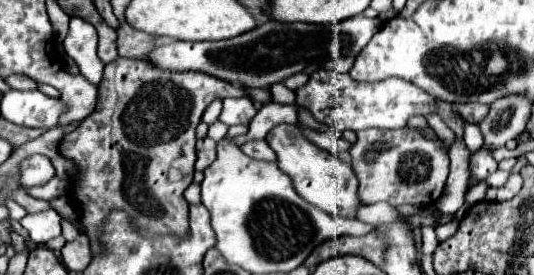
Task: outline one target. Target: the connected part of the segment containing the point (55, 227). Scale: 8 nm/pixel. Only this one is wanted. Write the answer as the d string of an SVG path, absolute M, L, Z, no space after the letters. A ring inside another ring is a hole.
M54 209L26 215L24 219L20 219L20 225L28 231L30 239L38 245L44 245L60 235L60 215Z

